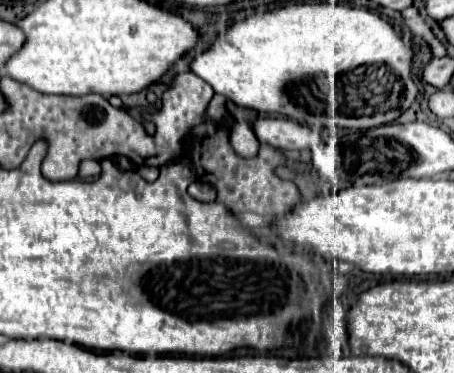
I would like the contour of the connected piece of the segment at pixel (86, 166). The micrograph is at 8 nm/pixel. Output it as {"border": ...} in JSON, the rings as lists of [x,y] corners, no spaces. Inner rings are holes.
{"border":[[[86,159],[80,163],[80,173],[82,177],[94,177],[94,175],[100,175],[102,173],[102,167],[98,161],[92,161],[92,159]]]}

